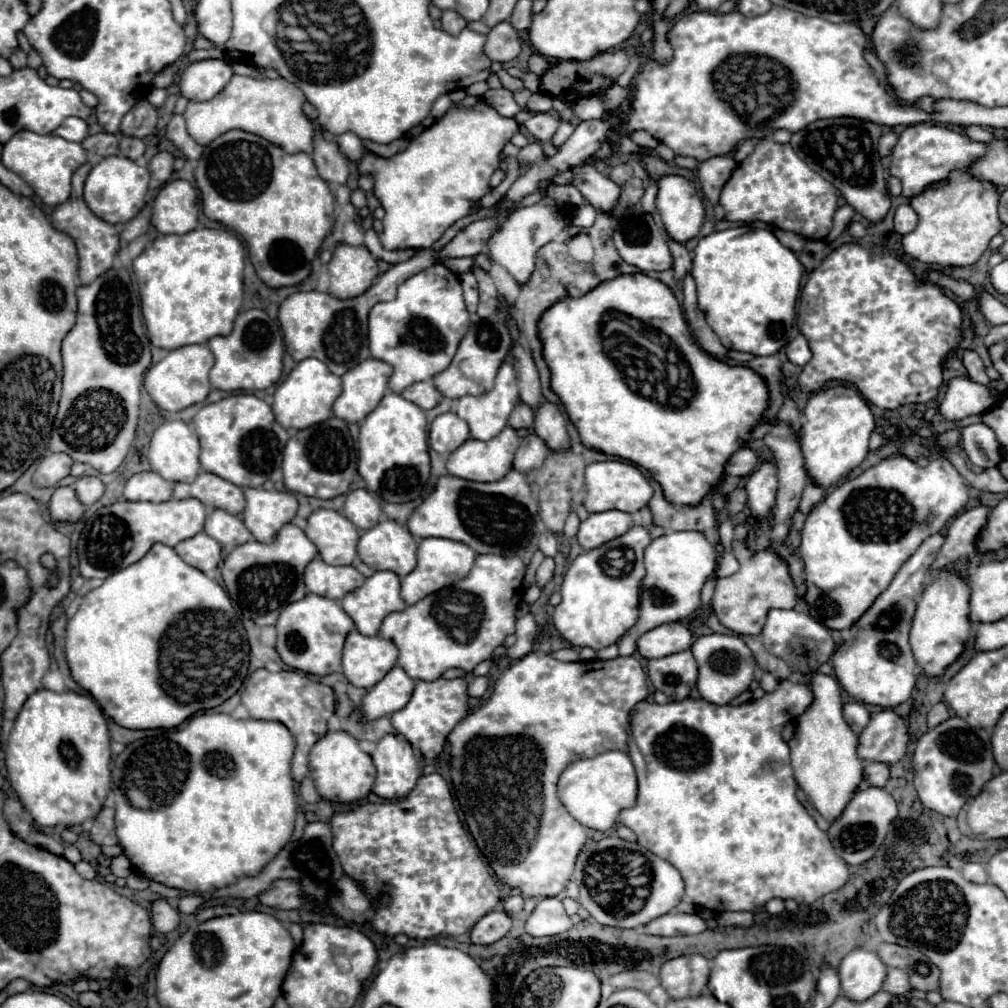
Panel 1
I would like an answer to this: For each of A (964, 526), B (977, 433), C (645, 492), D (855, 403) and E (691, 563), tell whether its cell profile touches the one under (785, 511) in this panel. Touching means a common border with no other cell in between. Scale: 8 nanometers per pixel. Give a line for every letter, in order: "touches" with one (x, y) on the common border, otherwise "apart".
A: apart
B: apart
C: apart
D: touches (802, 456)
E: apart

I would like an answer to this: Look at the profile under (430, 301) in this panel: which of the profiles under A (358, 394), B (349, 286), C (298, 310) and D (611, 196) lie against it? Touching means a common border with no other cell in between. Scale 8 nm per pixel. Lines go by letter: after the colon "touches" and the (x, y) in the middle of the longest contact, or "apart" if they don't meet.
A: touches (385, 363)
B: apart
C: touches (391, 300)
D: apart

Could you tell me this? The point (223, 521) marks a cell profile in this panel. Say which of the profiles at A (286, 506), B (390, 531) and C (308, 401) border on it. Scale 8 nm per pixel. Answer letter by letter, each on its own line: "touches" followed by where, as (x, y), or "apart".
A: touches (244, 523)
B: apart
C: apart

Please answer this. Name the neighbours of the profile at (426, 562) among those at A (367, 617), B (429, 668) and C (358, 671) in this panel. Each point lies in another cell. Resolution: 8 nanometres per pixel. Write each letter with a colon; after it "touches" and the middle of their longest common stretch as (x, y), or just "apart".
A: touches (400, 593)
B: touches (446, 586)
C: apart

